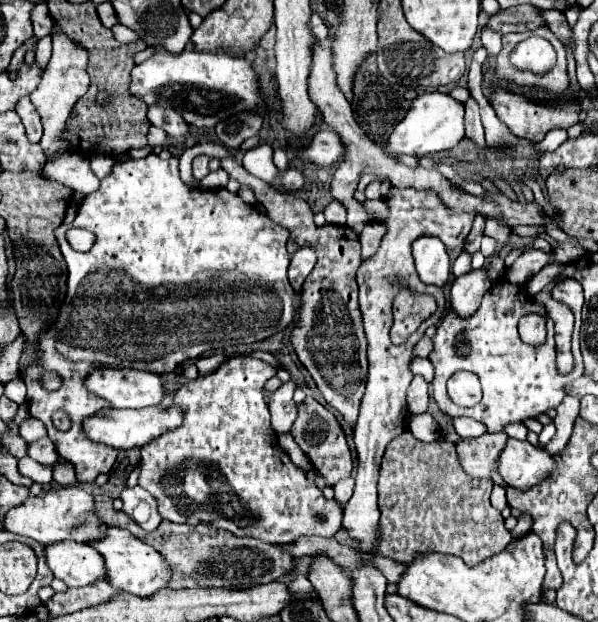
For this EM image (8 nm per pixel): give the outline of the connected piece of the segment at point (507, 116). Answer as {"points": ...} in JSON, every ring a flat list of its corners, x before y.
{"points":[[496,89,490,95,490,103,498,115,498,119,518,137,526,137,530,141,542,141,546,131,550,129,568,129,570,125,578,123,580,107,570,103,566,107,544,107,534,105,522,95,508,93,504,89]]}

